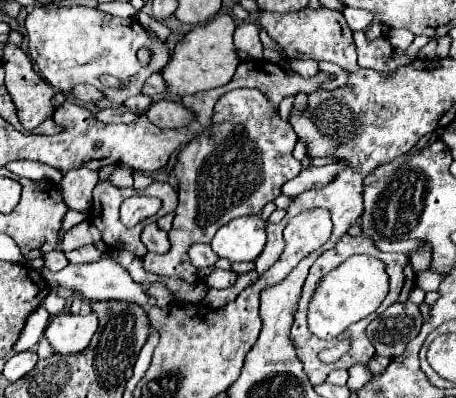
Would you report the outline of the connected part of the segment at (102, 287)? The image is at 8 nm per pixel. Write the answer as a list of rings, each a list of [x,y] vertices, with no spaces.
[[[110,250],[102,252],[102,258],[98,262],[90,262],[90,264],[84,264],[84,266],[68,264],[60,272],[50,272],[46,266],[42,266],[38,272],[48,282],[50,290],[56,290],[56,288],[76,290],[88,300],[126,300],[126,302],[136,302],[138,306],[146,306],[148,304],[148,294],[144,292],[144,286],[136,284],[130,278],[130,274],[112,258]]]

